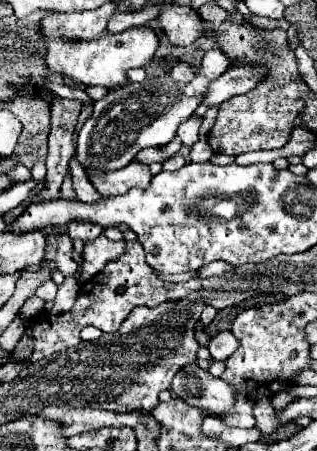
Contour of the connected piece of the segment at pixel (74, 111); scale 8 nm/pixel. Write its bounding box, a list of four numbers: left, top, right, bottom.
[29,98,81,202]

